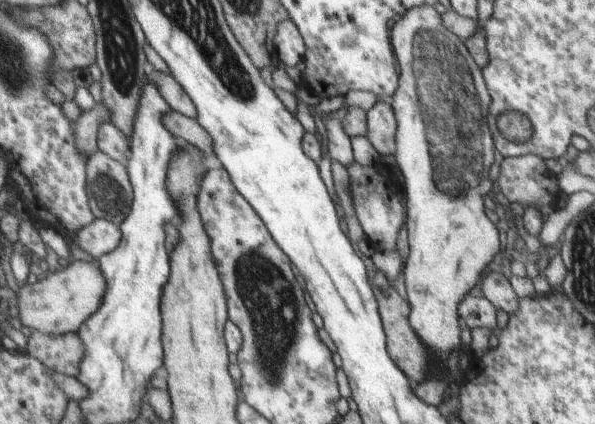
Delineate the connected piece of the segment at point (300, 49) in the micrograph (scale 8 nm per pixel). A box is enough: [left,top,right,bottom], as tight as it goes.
[274,20,305,66]

